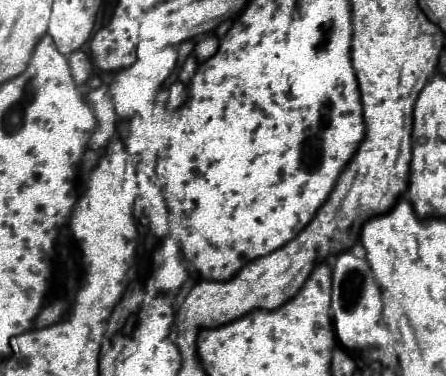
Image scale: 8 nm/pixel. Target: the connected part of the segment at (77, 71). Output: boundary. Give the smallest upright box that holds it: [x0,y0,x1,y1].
[68,50,92,86]

